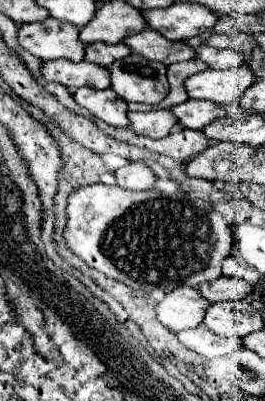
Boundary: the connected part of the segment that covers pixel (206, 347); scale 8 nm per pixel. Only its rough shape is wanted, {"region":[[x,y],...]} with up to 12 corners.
{"region":[[208,327],[186,329],[178,339],[206,359],[224,355],[226,337]]}

